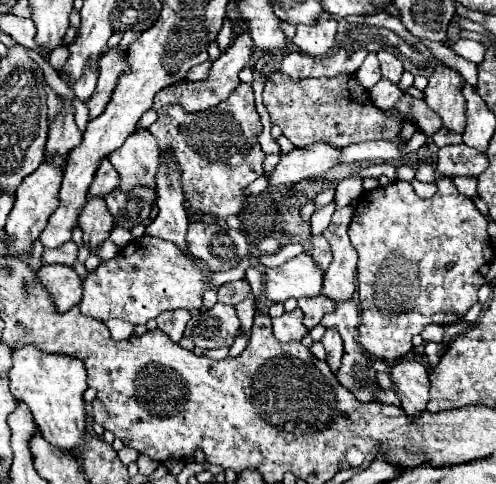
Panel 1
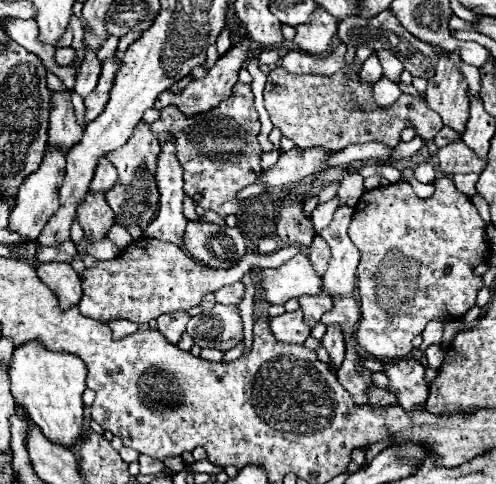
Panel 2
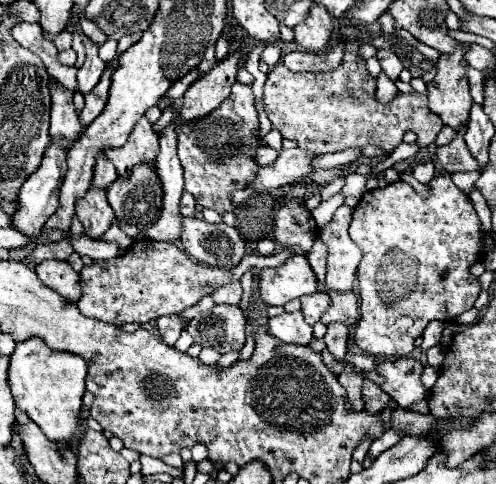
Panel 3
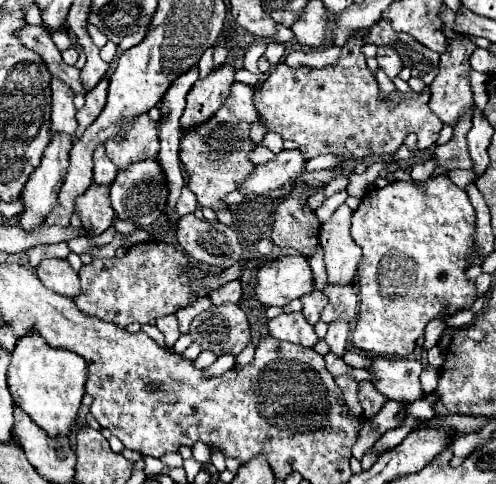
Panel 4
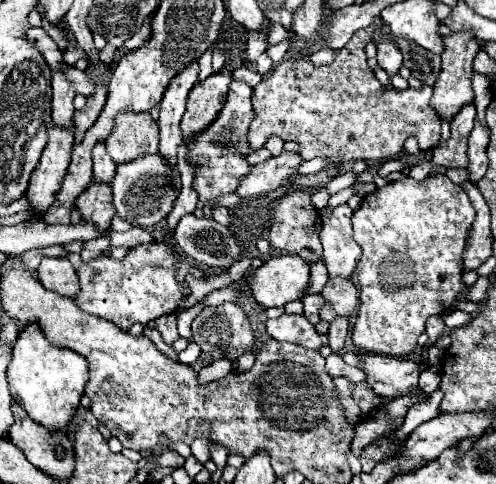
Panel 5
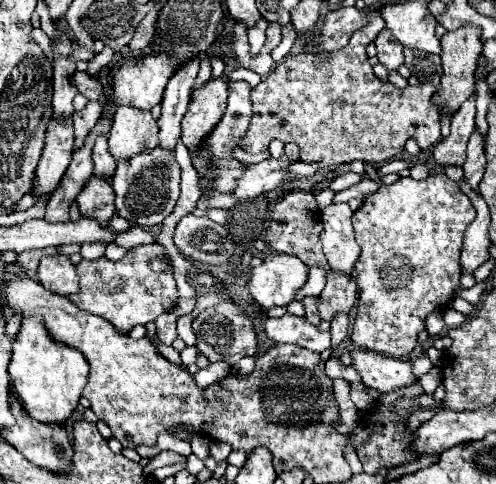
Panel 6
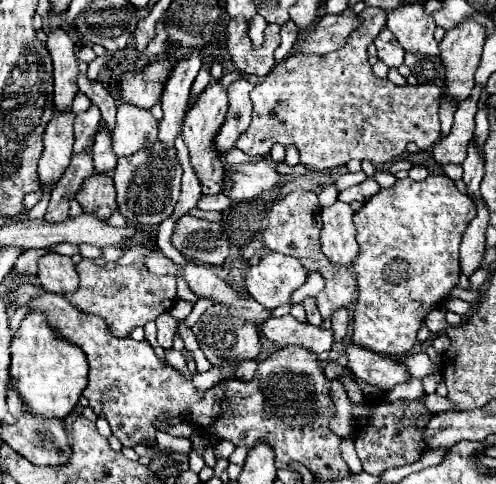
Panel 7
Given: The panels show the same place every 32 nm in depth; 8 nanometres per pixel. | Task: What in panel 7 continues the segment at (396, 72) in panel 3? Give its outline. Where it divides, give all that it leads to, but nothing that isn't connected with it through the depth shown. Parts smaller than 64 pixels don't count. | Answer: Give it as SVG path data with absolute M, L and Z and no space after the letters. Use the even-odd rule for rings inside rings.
M388 28L380 30L374 44L378 48L378 60L382 60L388 68L398 68L404 62L404 50L400 44L396 44L396 38L392 32L388 32Z

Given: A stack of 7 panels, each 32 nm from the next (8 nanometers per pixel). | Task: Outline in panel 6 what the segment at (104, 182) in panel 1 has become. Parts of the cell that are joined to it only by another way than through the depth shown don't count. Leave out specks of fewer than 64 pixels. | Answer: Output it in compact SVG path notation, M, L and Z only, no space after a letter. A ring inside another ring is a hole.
M100 136L96 140L94 150L92 150L92 160L94 160L94 176L104 178L104 180L112 180L112 174L116 170L116 160L112 160L112 156L108 152L106 136Z

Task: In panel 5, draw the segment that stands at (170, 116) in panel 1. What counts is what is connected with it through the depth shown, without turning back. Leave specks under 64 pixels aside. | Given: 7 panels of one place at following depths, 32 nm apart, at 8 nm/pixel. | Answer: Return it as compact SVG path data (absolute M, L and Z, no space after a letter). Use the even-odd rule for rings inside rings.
M234 82L234 86L228 92L228 100L224 108L220 110L218 118L208 124L202 132L192 136L186 146L186 160L194 168L194 190L198 192L198 200L204 206L216 208L216 200L228 192L234 192L240 184L240 180L250 172L250 164L246 162L244 154L250 152L248 146L248 126L254 120L254 108L252 108L252 88L244 82Z

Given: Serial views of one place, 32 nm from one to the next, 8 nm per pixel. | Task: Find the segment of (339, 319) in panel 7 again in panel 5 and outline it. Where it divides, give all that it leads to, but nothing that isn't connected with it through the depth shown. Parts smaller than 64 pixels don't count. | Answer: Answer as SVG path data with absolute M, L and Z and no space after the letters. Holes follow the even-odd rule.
M340 318L340 320L330 322L330 330L328 330L328 346L332 348L332 352L342 354L346 336L348 336L348 320Z

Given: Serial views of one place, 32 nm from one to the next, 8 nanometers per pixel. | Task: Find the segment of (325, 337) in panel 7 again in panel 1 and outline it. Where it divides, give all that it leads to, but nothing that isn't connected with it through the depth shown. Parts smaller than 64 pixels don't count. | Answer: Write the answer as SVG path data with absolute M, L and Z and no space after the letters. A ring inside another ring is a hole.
M296 308L292 312L284 312L280 318L272 320L274 336L280 342L290 342L290 340L300 340L308 330L302 324L302 310Z

